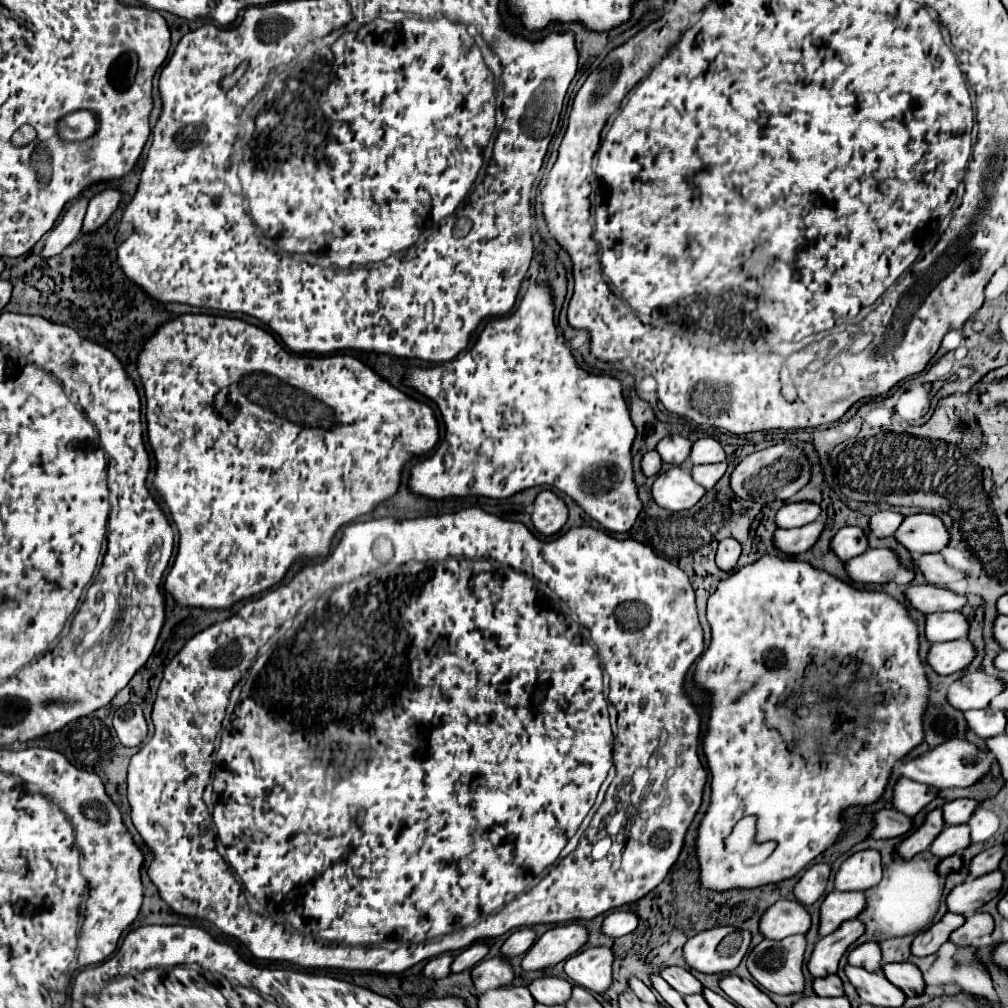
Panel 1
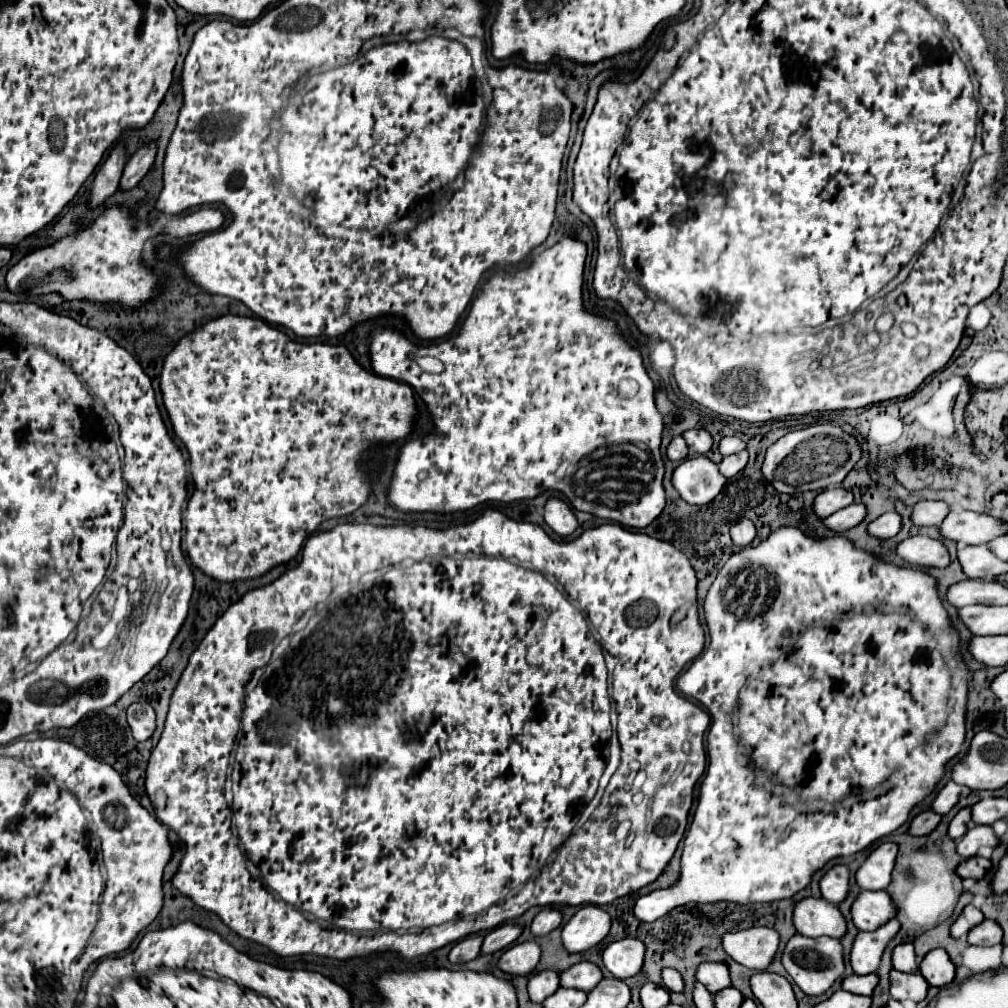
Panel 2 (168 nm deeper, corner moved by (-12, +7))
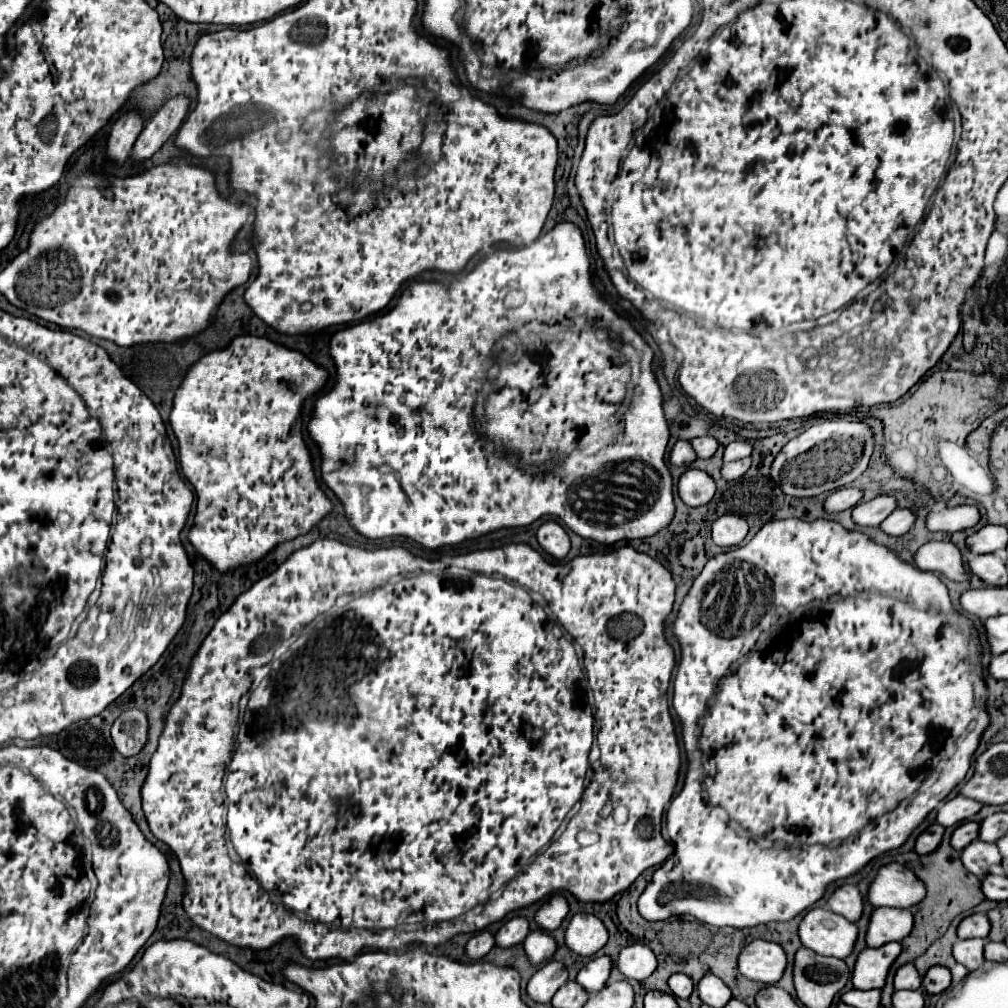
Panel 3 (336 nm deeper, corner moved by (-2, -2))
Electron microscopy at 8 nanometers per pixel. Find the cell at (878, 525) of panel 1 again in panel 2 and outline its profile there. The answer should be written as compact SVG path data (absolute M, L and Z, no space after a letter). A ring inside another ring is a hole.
M917 502L911 510L911 522L917 526L937 526L947 512L949 506L945 502Z

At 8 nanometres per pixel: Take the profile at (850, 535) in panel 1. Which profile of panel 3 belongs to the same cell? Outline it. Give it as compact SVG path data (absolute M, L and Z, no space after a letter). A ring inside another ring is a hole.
M897 509L895 513L891 513L891 517L887 517L887 521L883 521L881 529L889 535L905 535L913 523L917 519L917 513L913 509Z

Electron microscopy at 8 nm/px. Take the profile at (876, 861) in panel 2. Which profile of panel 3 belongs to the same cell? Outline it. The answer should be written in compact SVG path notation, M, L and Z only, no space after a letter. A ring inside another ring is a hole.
M889 863L879 869L869 889L869 903L875 907L911 909L925 899L925 883L907 867Z

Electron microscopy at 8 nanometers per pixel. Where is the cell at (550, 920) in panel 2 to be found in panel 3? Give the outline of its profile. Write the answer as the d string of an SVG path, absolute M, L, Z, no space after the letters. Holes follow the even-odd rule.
M557 893L557 895L551 895L541 905L541 909L537 911L535 921L539 923L539 927L543 931L555 931L563 923L563 919L567 917L567 913L569 913L569 903L561 893Z

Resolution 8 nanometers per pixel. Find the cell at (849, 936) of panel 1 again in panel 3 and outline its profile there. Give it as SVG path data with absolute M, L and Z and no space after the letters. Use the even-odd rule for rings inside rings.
M887 943L883 949L871 949L859 953L855 971L853 971L853 985L855 989L867 991L867 989L883 989L887 973L895 959L901 953L901 943Z

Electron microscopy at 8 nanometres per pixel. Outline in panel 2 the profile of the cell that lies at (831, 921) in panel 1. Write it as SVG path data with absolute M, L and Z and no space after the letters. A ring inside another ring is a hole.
M863 890L851 906L851 918L857 930L875 930L893 918L893 902L885 890Z

